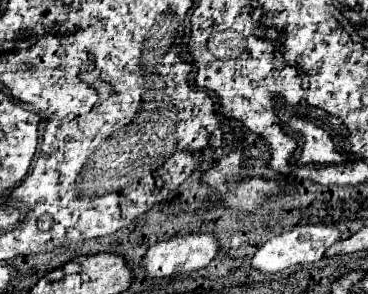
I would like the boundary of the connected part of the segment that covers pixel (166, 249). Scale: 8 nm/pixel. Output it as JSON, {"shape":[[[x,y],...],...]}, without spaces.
{"shape":[[[212,234],[174,236],[150,246],[140,264],[148,278],[166,278],[208,266],[216,252],[218,242]]]}

